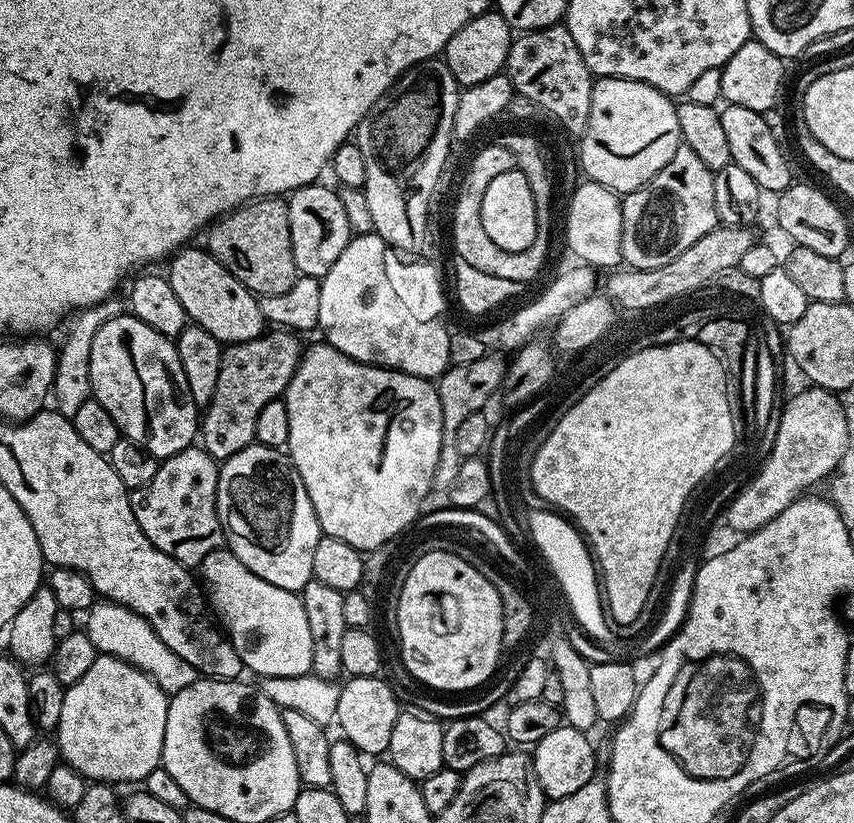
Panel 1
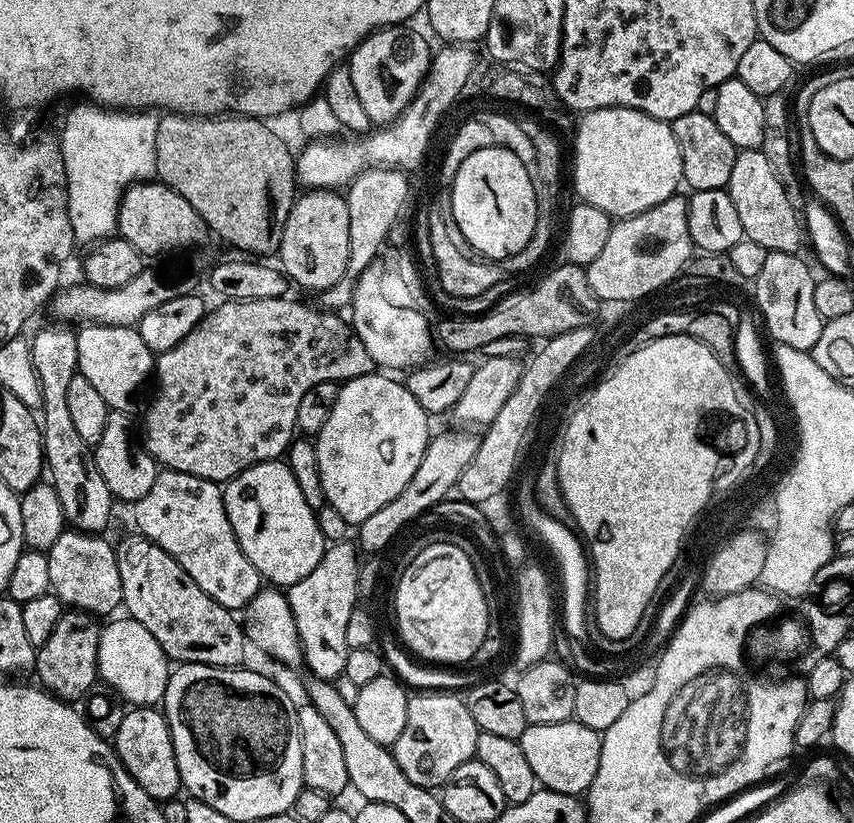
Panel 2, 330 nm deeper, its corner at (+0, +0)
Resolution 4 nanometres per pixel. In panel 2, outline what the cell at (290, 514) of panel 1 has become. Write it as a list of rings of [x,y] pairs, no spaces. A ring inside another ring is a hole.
[[[283,459],[250,466],[227,481],[223,493],[230,526],[234,526],[246,558],[254,562],[265,581],[287,586],[306,578],[318,566],[326,541],[322,530],[318,530],[316,514],[306,506],[306,498],[302,498],[302,490]]]

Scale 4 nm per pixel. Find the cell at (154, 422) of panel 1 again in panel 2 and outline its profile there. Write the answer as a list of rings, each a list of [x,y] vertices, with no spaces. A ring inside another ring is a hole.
[[[89,323],[76,332],[78,346],[78,372],[106,398],[109,409],[127,413],[132,404],[132,395],[144,384],[144,379],[154,372],[154,354],[142,342],[142,334],[135,328]]]

